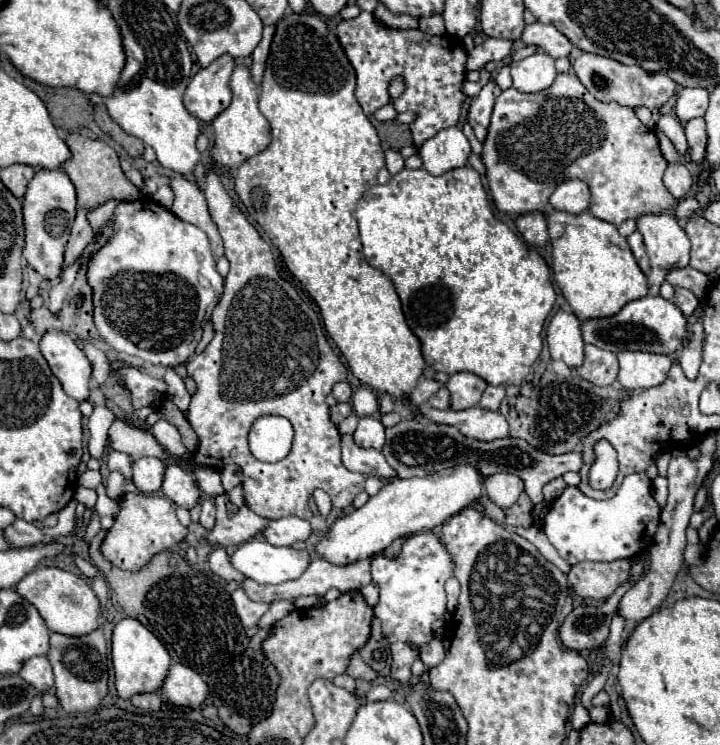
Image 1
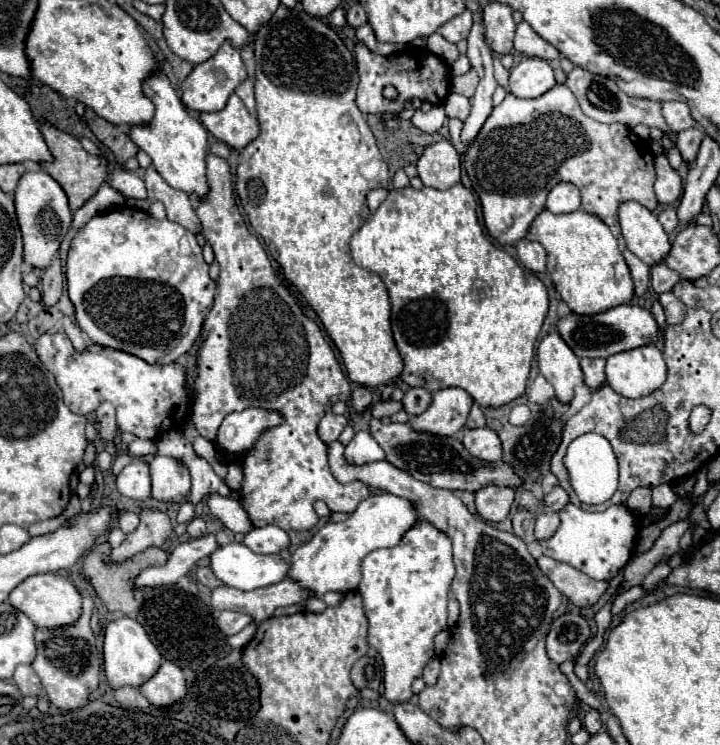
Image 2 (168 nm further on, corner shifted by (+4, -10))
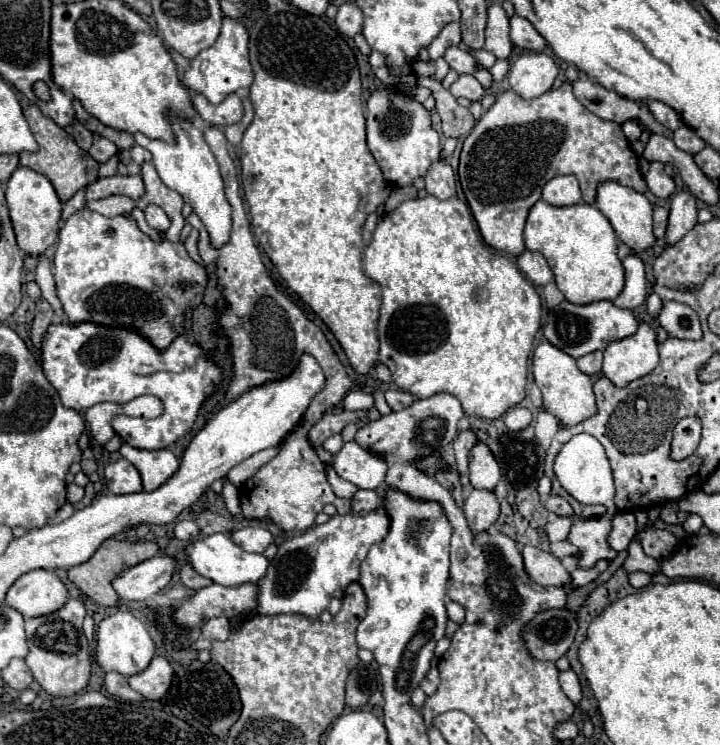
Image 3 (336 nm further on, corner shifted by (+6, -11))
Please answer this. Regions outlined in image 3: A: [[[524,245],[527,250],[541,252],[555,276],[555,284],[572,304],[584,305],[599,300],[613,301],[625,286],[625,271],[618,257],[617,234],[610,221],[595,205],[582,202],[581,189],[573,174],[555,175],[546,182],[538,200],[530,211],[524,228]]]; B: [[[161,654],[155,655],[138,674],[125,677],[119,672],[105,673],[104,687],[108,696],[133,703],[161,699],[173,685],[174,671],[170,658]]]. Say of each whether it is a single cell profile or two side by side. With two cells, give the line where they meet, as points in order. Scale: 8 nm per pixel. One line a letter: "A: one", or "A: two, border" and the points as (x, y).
A: two, border (541, 199), (553, 205), (571, 205), (581, 202)
B: two, border (127, 677), (127, 683), (144, 699)

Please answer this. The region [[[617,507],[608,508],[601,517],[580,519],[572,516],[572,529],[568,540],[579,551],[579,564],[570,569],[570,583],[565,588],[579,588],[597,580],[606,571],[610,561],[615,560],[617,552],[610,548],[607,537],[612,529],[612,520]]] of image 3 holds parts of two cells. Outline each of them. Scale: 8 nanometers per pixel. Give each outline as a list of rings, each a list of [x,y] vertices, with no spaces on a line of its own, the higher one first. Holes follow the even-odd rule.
[[[617,507],[608,508],[601,517],[592,519],[580,519],[572,516],[572,529],[568,540],[577,547],[579,551],[579,564],[581,568],[594,567],[597,560],[615,560],[617,552],[610,548],[607,537],[612,529],[612,520],[617,513]]]
[[[606,559],[597,560],[597,563],[594,563],[594,567],[590,568],[581,568],[579,566],[574,566],[576,570],[570,569],[570,583],[565,585],[565,588],[579,588],[580,586],[586,586],[597,580],[597,578],[606,571],[610,561]]]

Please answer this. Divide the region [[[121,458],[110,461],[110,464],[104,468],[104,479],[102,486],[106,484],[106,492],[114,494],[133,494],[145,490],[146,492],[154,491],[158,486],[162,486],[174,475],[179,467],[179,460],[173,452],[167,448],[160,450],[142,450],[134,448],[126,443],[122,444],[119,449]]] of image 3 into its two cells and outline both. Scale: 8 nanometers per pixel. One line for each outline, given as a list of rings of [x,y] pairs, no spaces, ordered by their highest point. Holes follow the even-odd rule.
[[[126,443],[119,449],[121,457],[131,462],[142,478],[143,490],[154,491],[174,475],[179,467],[179,460],[167,448],[160,450],[142,450]]]
[[[124,457],[114,462],[110,461],[110,464],[104,468],[104,479],[101,484],[102,486],[106,484],[104,488],[106,492],[119,495],[133,494],[143,489],[138,470]]]

